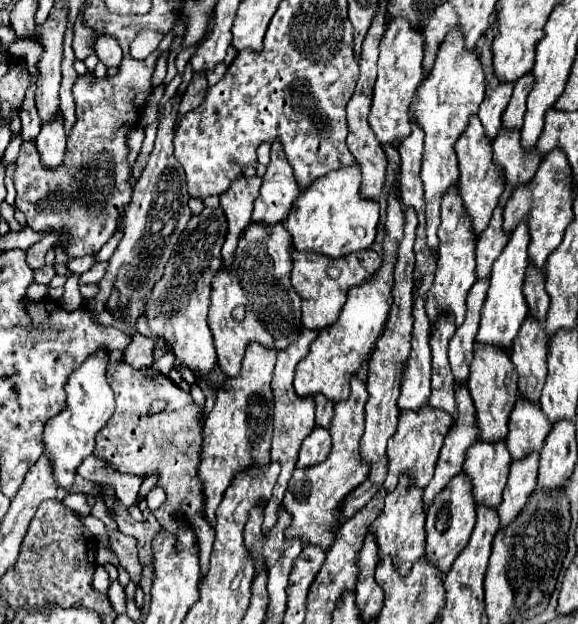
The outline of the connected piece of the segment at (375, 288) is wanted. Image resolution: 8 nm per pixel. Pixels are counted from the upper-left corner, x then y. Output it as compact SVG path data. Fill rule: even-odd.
M392 192L388 198L388 218L386 218L386 240L384 240L384 262L380 270L376 272L376 278L350 288L348 300L342 308L342 314L336 324L324 328L318 332L316 340L310 344L310 352L306 358L302 358L296 366L294 376L294 392L300 398L314 398L316 394L324 394L330 402L336 404L349 398L350 378L360 370L362 362L368 358L368 354L374 348L374 342L378 340L382 326L388 318L390 302L392 302L392 268L394 268L394 256L398 248L398 240L402 236L404 228L404 216L402 206L398 200L398 194Z

